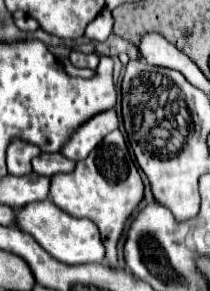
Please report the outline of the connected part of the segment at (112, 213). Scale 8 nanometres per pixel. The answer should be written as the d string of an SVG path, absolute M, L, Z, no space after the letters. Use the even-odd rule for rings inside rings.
M117 129L109 133L91 153L87 159L79 161L73 173L57 173L51 177L51 191L49 199L73 217L87 217L97 223L101 231L101 241L107 249L107 265L118 267L117 243L123 235L125 223L129 215L137 209L143 201L143 179L139 175L137 165L133 163L125 137Z

